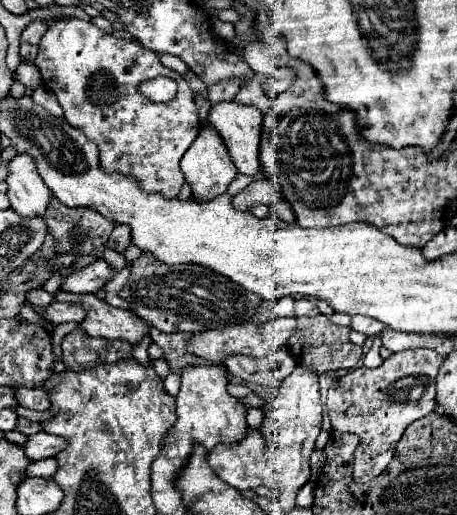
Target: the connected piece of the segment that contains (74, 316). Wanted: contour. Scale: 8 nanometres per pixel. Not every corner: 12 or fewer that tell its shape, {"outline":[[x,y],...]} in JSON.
{"outline":[[53,302],[43,310],[51,324],[81,322],[81,306]]}

